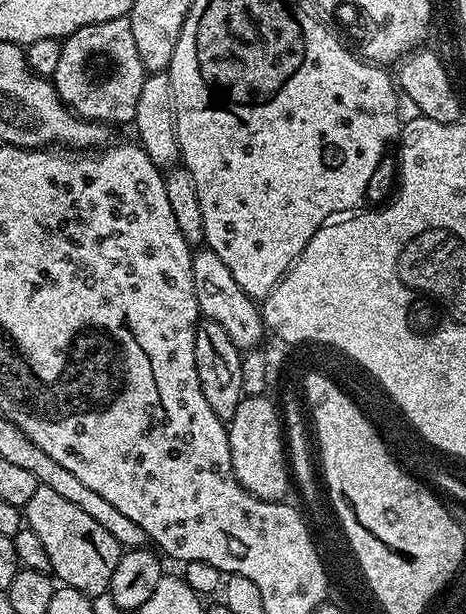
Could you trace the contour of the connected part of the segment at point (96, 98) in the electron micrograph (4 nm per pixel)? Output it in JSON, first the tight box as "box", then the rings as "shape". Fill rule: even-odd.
{"box":[50,17,146,123],"shape":[[[127,17],[106,20],[78,28],[62,42],[58,68],[50,76],[56,94],[81,118],[131,123],[138,108],[138,95],[146,71],[138,47],[134,44],[134,28]]]}

